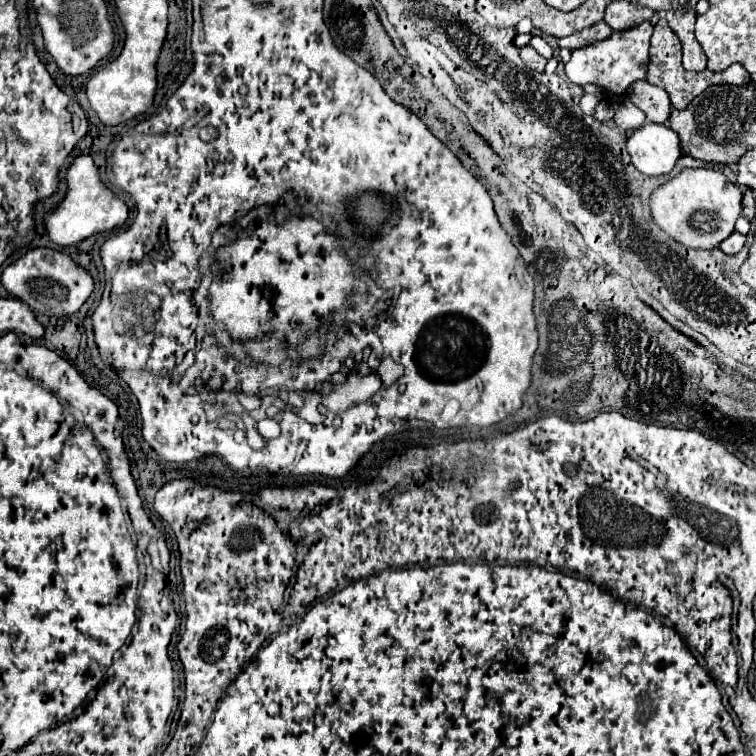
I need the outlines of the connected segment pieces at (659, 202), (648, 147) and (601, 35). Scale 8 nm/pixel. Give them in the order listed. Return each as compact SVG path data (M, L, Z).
M684 168L678 176L658 186L650 196L650 212L654 222L676 242L688 248L716 248L734 232L734 222L742 212L742 192L722 172L714 168Z
M648 122L634 130L626 140L632 164L648 176L668 174L676 160L682 156L680 140L664 124Z
M598 22L586 30L580 30L576 34L570 34L568 38L560 38L558 44L560 48L570 48L570 50L576 50L576 48L582 48L582 46L588 46L588 44L594 44L594 42L600 42L600 40L606 40L608 36L612 34L612 28L608 28L606 22Z

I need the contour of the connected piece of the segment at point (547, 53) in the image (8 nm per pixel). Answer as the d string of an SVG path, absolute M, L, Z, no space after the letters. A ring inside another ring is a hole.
M532 36L530 45L546 59L553 57L553 50L548 43L540 36Z

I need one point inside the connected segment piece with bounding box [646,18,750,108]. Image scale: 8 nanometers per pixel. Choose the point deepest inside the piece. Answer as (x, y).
(665, 69)

